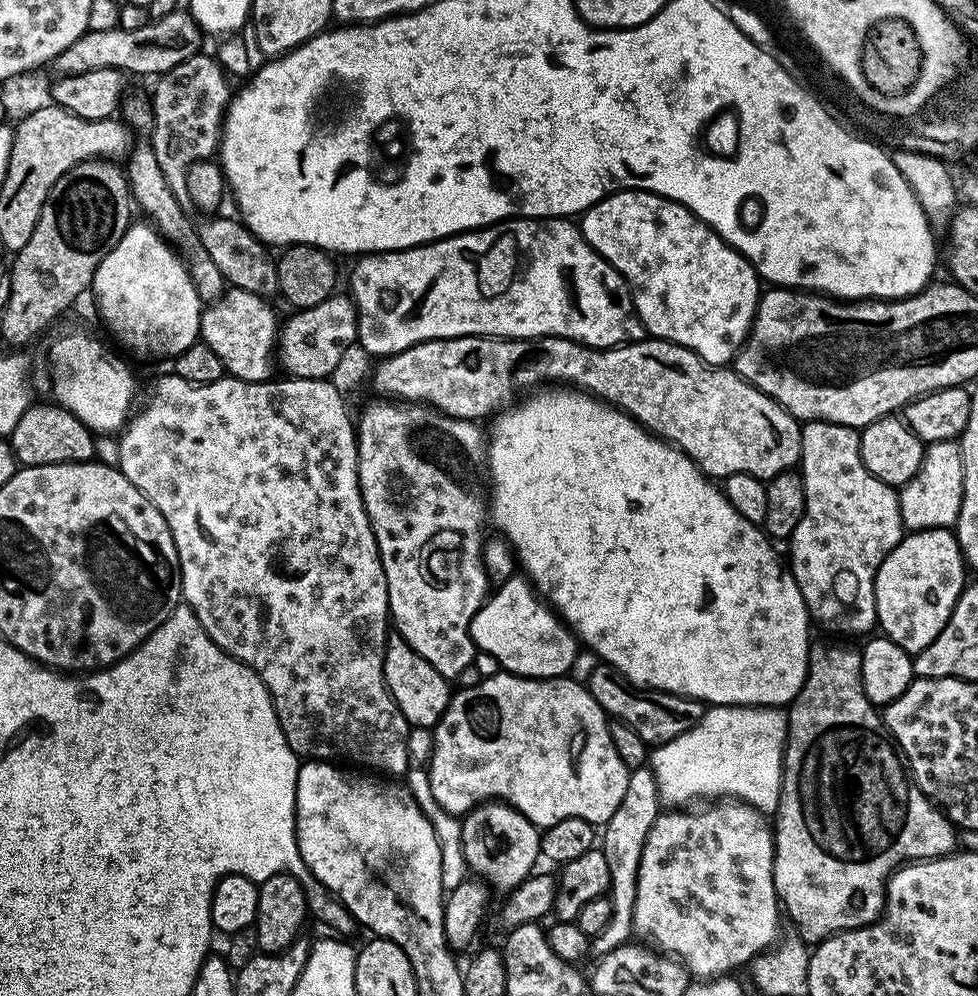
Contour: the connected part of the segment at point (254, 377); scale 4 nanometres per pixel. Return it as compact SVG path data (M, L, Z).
M229 287L220 299L207 305L200 313L200 340L210 346L218 358L222 358L225 373L235 380L263 384L273 379L272 364L274 368L274 353L278 348L278 320L276 324L276 316L268 304L271 303L265 297Z

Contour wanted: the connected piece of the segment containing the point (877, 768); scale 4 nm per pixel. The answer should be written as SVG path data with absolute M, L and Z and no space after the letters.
M816 644L808 650L808 673L804 679L802 690L787 709L788 738L784 745L784 777L780 779L780 805L774 813L774 839L776 853L774 854L774 886L776 899L780 901L783 911L792 919L791 926L806 945L815 946L821 940L830 938L833 932L845 932L873 924L884 915L884 901L888 879L902 864L914 860L933 860L939 856L946 856L958 848L958 832L951 820L929 800L926 794L912 779L911 771L896 745L896 741L884 725L883 715L877 705L866 698L862 690L862 658L854 647L847 648L844 644Z

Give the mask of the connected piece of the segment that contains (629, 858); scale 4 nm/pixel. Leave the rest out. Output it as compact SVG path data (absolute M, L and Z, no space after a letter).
M651 767L634 768L629 771L626 794L618 802L618 810L610 814L602 828L602 851L606 866L610 866L610 886L606 893L612 900L612 913L606 930L602 930L591 941L590 948L597 957L605 956L610 950L621 948L633 939L634 898L638 898L638 866L642 862L642 846L646 846L646 834L660 816L662 805L658 794L658 782Z

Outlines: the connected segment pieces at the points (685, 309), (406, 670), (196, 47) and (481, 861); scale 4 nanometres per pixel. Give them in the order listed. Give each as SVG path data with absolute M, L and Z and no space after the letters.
M625 190L623 192L613 192L596 204L590 205L579 217L578 227L581 234L586 238L586 242L590 242L592 249L594 249L603 260L610 262L610 266L618 269L619 272L623 274L624 279L631 285L632 301L636 307L636 312L640 316L641 322L644 323L645 333L647 333L649 337L657 340L669 340L675 344L686 346L694 354L698 354L703 358L707 364L728 366L735 361L737 352L740 351L740 347L743 346L744 340L748 337L748 331L752 329L752 319L756 316L756 307L760 305L762 281L760 277L757 276L756 270L752 267L751 262L749 262L741 252L736 251L732 245L726 243L706 221L699 220L686 206L682 206L673 200L667 200L665 196L659 196L653 192Z
M398 634L389 635L384 645L384 681L388 684L388 693L392 695L393 702L400 707L400 713L413 729L435 729L450 699L449 681Z
M177 10L148 21L138 30L122 31L118 26L108 30L88 30L84 35L56 56L57 73L76 76L94 69L114 68L120 72L159 76L178 66L184 59L199 53L202 33L187 11Z
M489 802L479 804L460 820L462 830L462 850L468 863L469 873L475 874L479 879L488 885L489 889L496 888L501 894L512 892L526 879L533 875L537 867L536 860L541 859L540 854L540 833L541 829L531 824L518 809L510 807L503 802Z

